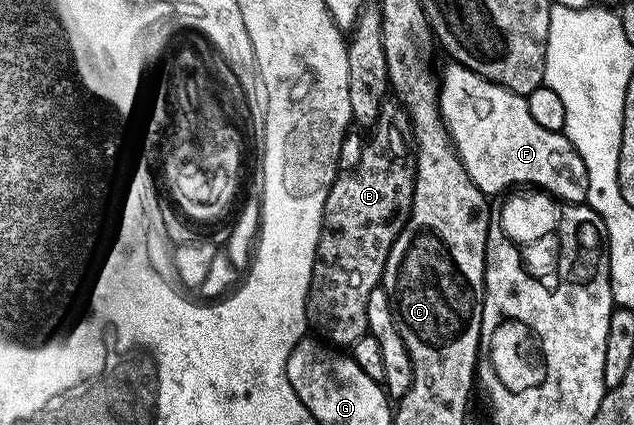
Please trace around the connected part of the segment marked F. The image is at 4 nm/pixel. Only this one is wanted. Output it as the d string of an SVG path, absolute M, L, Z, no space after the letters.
M458 63L448 64L443 68L442 74L440 73L439 106L451 142L472 184L476 184L476 188L480 188L480 192L487 196L498 193L501 195L511 188L530 187L537 188L539 191L547 190L548 193L562 198L558 200L566 204L585 203L588 192L587 168L584 167L579 154L575 152L573 144L567 140L565 133L546 129L537 124L532 117L531 109L528 108L525 95L496 85Z

